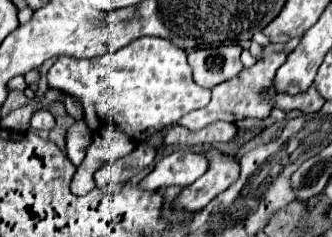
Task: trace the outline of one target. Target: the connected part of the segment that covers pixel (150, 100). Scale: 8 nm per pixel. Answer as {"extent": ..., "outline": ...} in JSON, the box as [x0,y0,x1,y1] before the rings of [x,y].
{"extent":[47,36,210,142],"outline":[[[144,36],[122,50],[98,58],[60,56],[47,73],[48,85],[62,92],[72,92],[82,100],[84,122],[90,132],[98,132],[100,122],[108,120],[116,130],[134,142],[146,140],[168,124],[210,102],[210,88],[196,86],[186,52],[164,38]]]}

